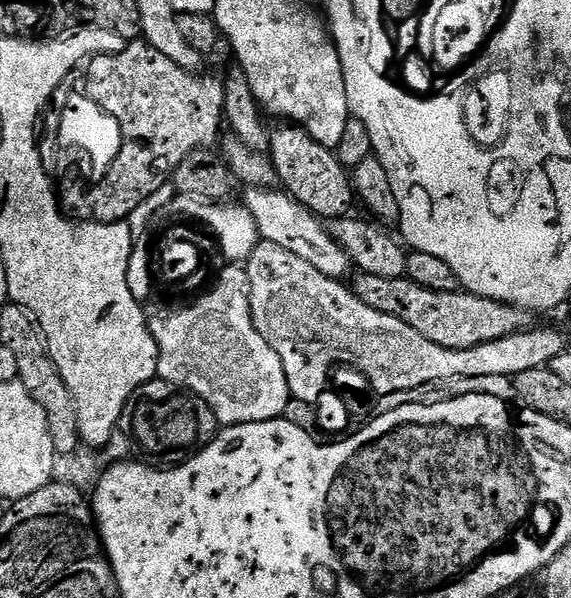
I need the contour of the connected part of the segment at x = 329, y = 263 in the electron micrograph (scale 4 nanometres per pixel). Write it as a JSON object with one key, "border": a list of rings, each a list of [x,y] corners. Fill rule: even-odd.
{"border":[[[248,187],[244,192],[243,205],[253,214],[257,222],[259,235],[263,240],[271,241],[282,249],[296,254],[309,265],[320,270],[326,277],[342,279],[351,263],[344,250],[331,237],[330,231],[318,217],[301,207],[292,197],[285,192],[275,192],[274,189]]]}

